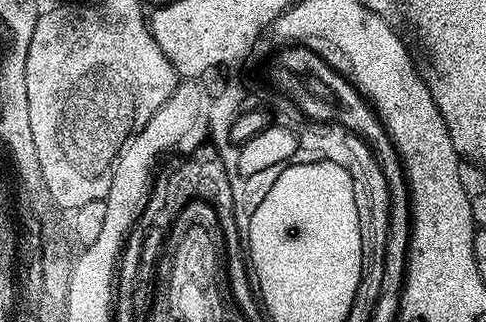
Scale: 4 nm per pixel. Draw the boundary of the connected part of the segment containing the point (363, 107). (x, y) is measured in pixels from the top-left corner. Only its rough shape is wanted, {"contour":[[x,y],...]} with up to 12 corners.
{"contour":[[306,45],[290,59],[322,75],[350,114],[350,124],[382,167],[390,197],[390,235],[410,246],[412,212],[402,160],[369,102]]}

